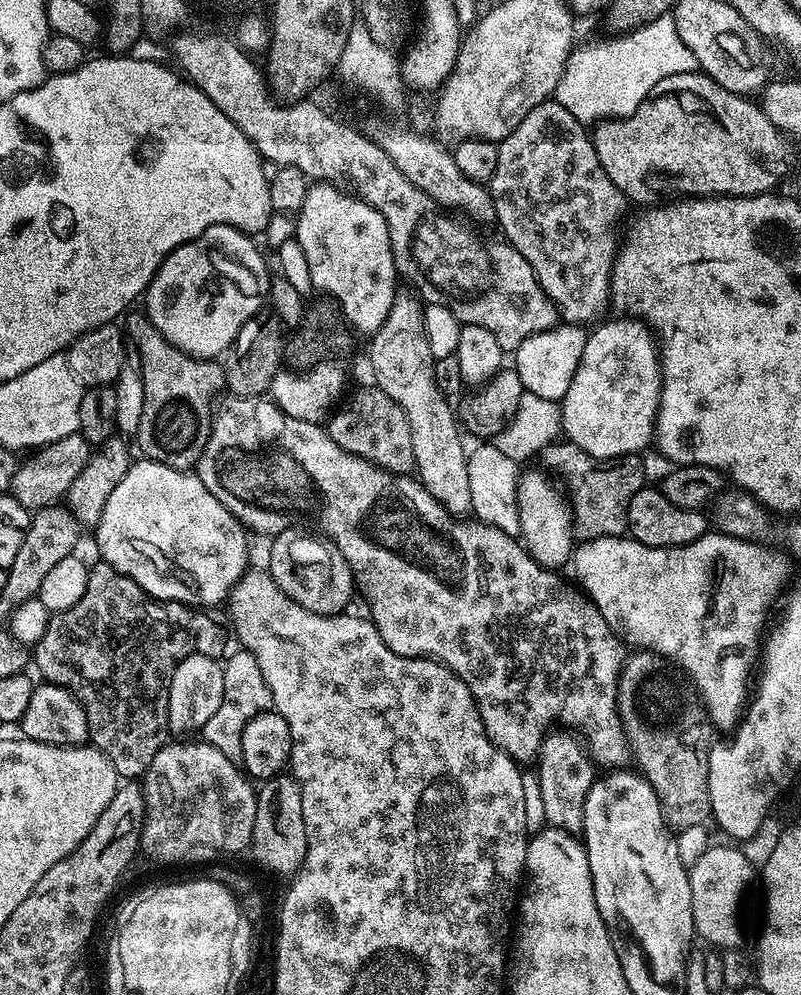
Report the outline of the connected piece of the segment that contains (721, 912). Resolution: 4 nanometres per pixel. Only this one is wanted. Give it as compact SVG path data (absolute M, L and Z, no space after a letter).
M727 843L716 844L713 848L708 848L696 861L691 861L688 868L688 881L690 882L690 898L692 899L692 913L694 914L694 926L696 927L696 936L700 938L706 938L702 936L712 936L712 940L716 944L722 944L721 946L732 946L732 934L742 934L742 924L740 924L740 903L744 900L744 891L752 884L752 864L748 861L748 856L744 852L739 852L739 847L729 846Z

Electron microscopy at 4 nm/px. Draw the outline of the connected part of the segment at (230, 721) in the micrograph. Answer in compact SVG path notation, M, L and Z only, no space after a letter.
M236 650L236 653L232 657L230 656L222 664L224 670L222 702L218 706L218 710L214 710L214 714L210 714L210 718L206 718L202 729L202 735L204 735L202 740L203 743L222 750L222 754L226 754L226 758L239 761L242 754L243 727L259 712L266 712L272 708L272 695L262 678L262 670L258 670L258 662L252 652Z

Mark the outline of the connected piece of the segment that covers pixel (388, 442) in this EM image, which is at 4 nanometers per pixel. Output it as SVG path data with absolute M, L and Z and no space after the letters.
M369 386L358 389L342 404L326 420L328 436L340 449L394 476L415 473L414 438L410 438L410 422L402 406L398 406L398 402L390 398L390 394L386 394L381 388Z

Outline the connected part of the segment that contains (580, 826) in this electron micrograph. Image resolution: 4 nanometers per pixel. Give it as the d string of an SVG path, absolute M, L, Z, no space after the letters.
M568 730L560 731L564 732L549 731L539 741L538 755L534 760L534 771L542 790L545 821L553 827L563 829L564 832L580 834L584 830L586 794L594 779L594 773L592 773L594 761L586 751L579 735Z

